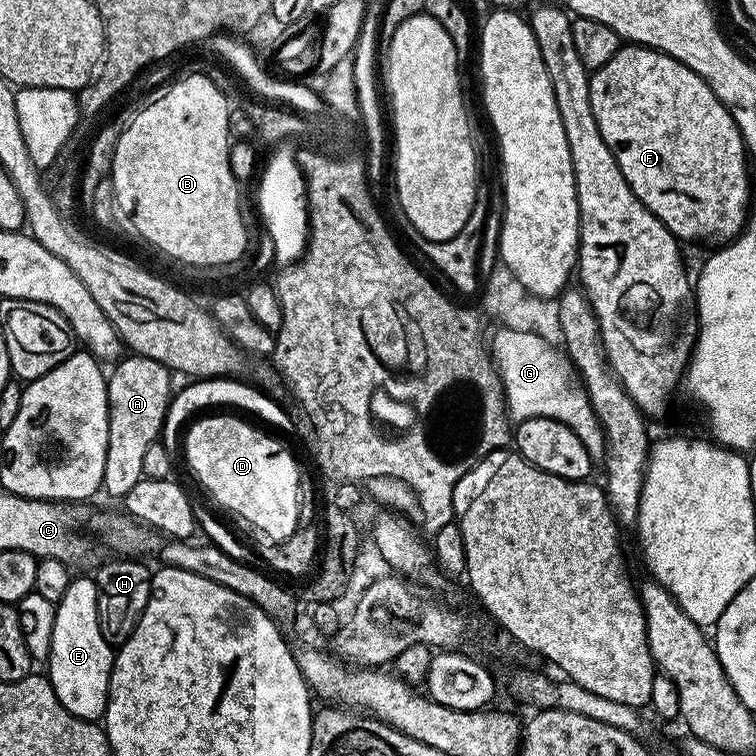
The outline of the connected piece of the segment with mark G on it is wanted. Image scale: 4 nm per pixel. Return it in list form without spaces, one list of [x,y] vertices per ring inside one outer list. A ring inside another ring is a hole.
[[[503,326],[497,327],[496,330],[497,332],[492,336],[490,356],[500,374],[507,415],[516,422],[529,420],[531,416],[541,416],[562,422],[566,426],[570,426],[570,430],[574,430],[574,434],[578,434],[578,438],[582,438],[582,446],[586,446],[593,462],[603,461],[604,435],[602,434],[602,426],[590,406],[588,393],[575,379],[573,379],[574,381],[570,380],[571,376],[574,376],[574,369],[567,355],[557,347],[547,344],[535,333],[520,332],[518,329],[508,329]]]

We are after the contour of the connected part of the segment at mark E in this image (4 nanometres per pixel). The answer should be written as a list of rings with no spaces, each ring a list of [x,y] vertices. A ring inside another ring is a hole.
[[[77,575],[56,605],[54,638],[46,661],[46,675],[58,694],[58,702],[83,720],[99,721],[108,705],[108,683],[112,673],[114,648],[102,638],[98,618],[98,598],[95,579]]]

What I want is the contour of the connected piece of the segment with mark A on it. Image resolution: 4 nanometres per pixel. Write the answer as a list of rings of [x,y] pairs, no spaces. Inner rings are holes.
[[[135,354],[125,355],[113,368],[116,369],[107,377],[108,445],[103,491],[123,498],[130,494],[130,489],[139,480],[144,479],[142,461],[146,449],[161,439],[164,418],[168,415],[168,406],[174,395],[174,376],[162,362]]]

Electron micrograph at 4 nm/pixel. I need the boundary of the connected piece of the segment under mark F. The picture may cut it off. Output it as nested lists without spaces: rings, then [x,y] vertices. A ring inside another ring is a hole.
[[[621,46],[614,54],[614,58],[610,58],[606,66],[595,69],[591,77],[590,106],[594,106],[594,122],[598,122],[598,130],[602,130],[602,138],[606,138],[606,146],[610,146],[626,182],[634,190],[636,197],[671,230],[677,241],[720,240],[716,242],[731,242],[735,240],[748,223],[750,211],[748,199],[752,196],[752,184],[748,181],[750,157],[744,147],[744,137],[740,135],[734,118],[728,113],[727,106],[712,93],[710,86],[706,86],[704,79],[694,74],[694,70],[690,70],[682,62],[667,56],[665,52],[639,46]]]

